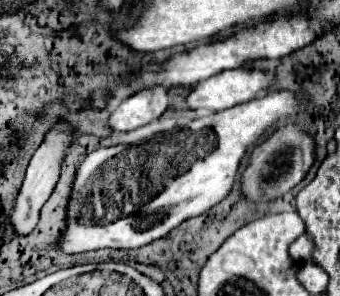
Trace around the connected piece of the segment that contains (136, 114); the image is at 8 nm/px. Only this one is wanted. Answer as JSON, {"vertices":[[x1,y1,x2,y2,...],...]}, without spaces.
{"vertices":[[165,86,143,88,135,96,127,96,115,112,111,112,109,126,119,132,135,130,157,120,169,108]]}

